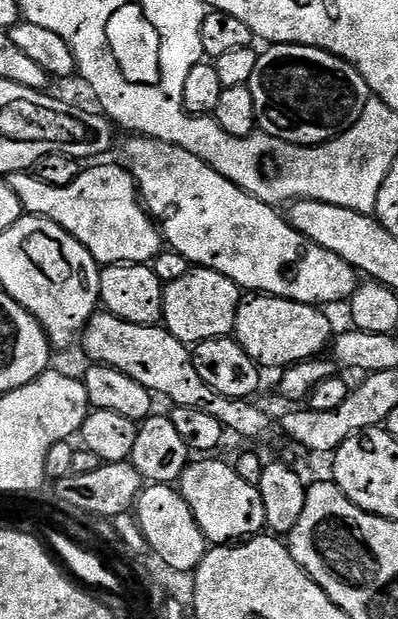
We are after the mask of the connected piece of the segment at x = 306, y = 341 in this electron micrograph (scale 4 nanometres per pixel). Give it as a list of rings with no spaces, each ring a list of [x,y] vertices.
[[[273,296],[251,298],[254,298],[251,302],[250,299],[243,301],[238,307],[233,337],[259,367],[285,368],[294,366],[297,362],[308,362],[311,358],[319,357],[325,351],[322,350],[325,346],[327,349],[331,345],[335,330],[329,316],[322,311],[325,309],[294,302],[290,298]]]

